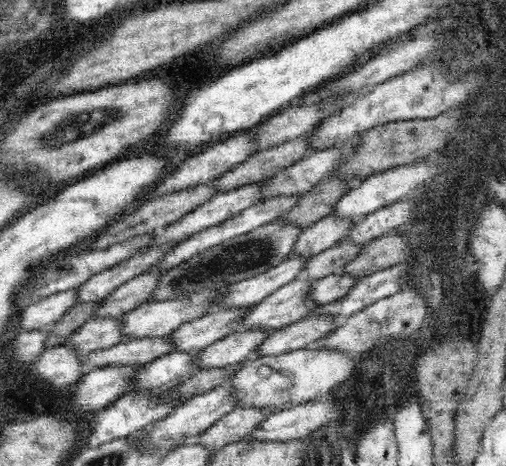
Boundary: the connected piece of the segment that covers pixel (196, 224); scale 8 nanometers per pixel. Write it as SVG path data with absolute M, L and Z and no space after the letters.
M262 182L255 183L253 185L245 185L237 189L231 189L231 191L220 192L215 194L209 201L199 205L195 211L186 213L181 219L166 225L165 227L158 227L152 231L152 240L138 253L142 254L147 249L155 249L159 245L165 245L169 241L181 241L188 238L190 235L201 231L202 229L211 227L212 225L219 225L222 221L241 213L248 207L259 203L262 199Z

